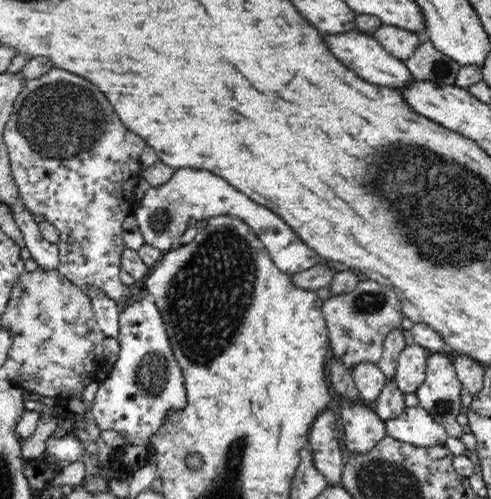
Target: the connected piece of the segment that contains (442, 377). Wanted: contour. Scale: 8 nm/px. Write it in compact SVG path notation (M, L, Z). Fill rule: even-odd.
M432 353L427 358L427 371L425 381L416 389L416 396L419 399L419 405L427 410L427 413L435 420L445 427L448 437L461 438L465 435L463 431L463 421L461 417L464 415L464 409L461 406L461 390L462 383L457 377L452 361L446 358L444 353Z

